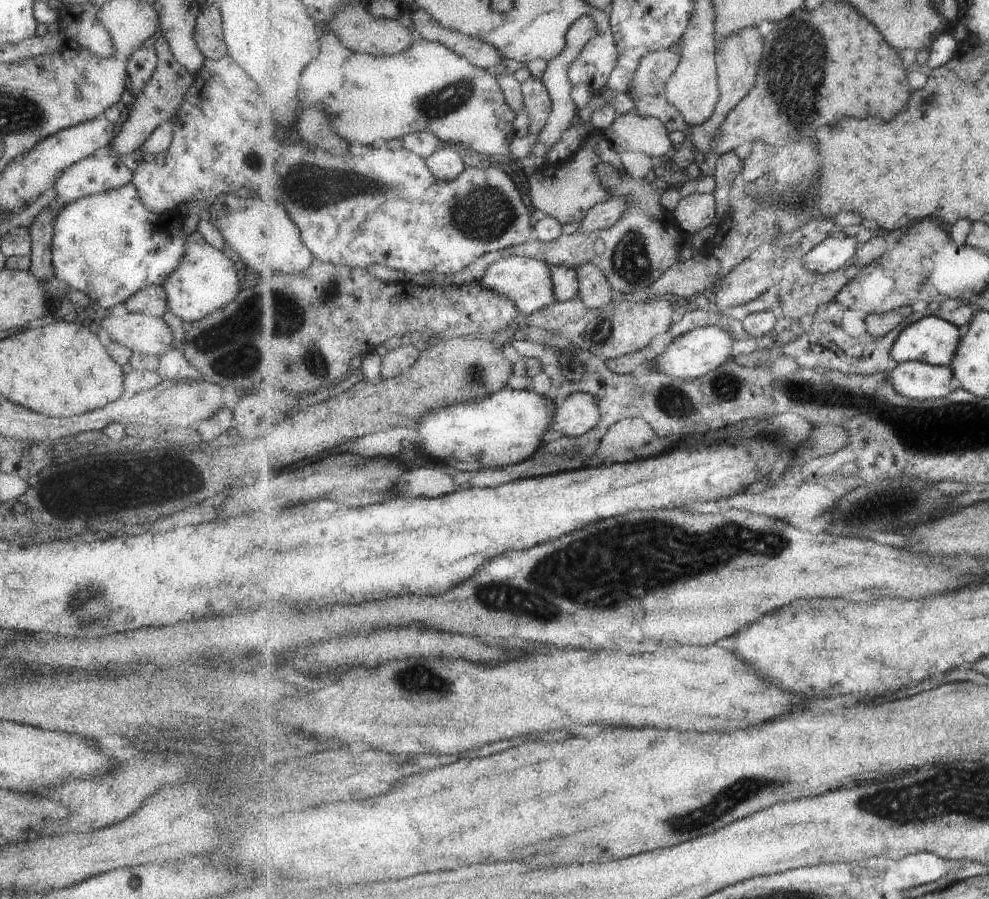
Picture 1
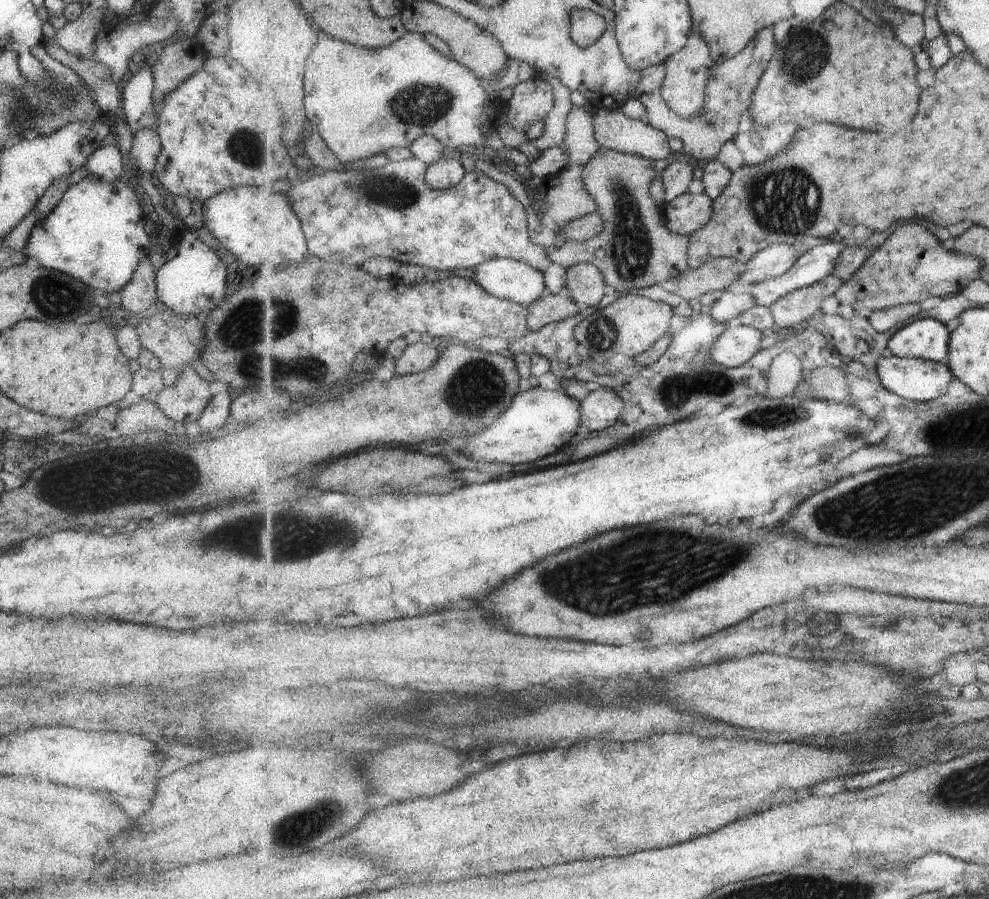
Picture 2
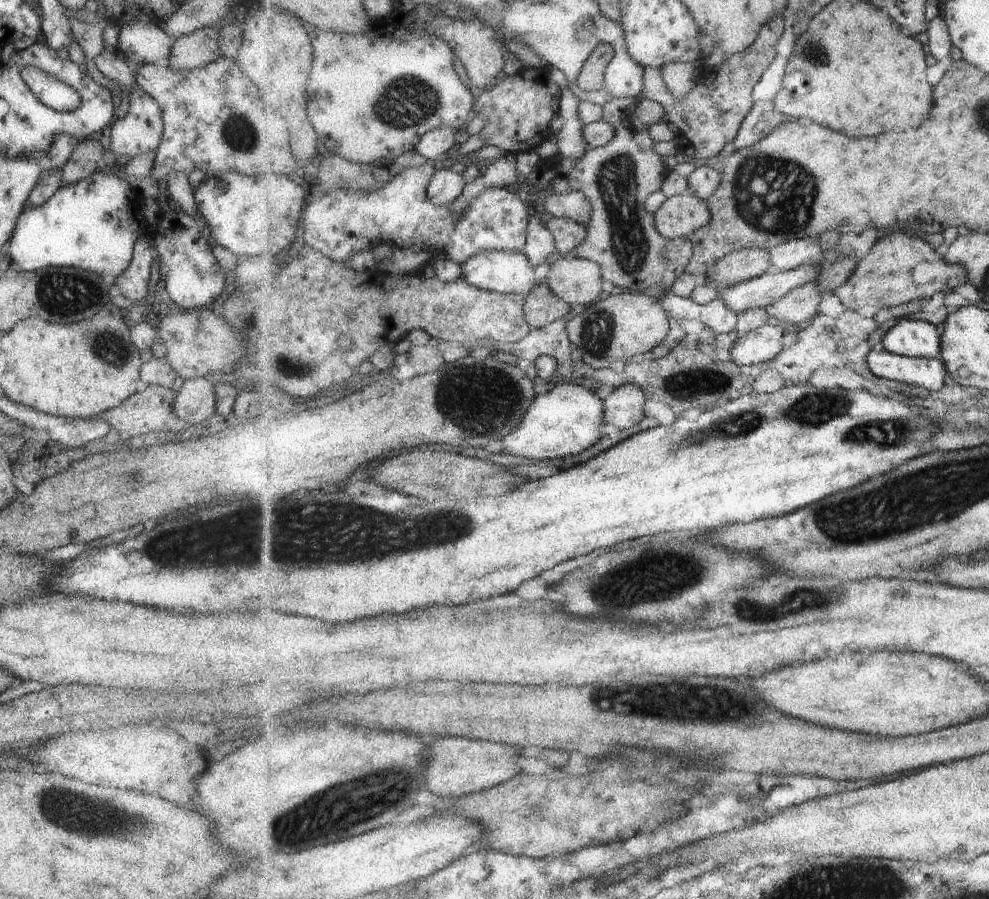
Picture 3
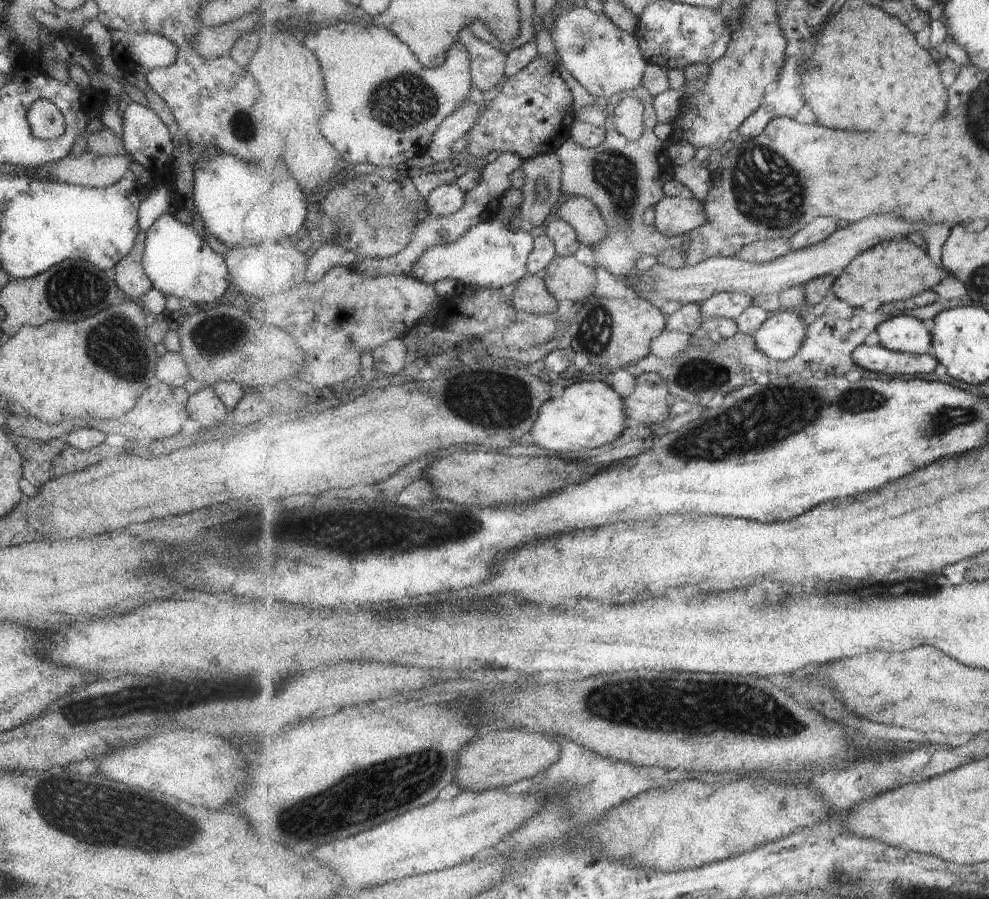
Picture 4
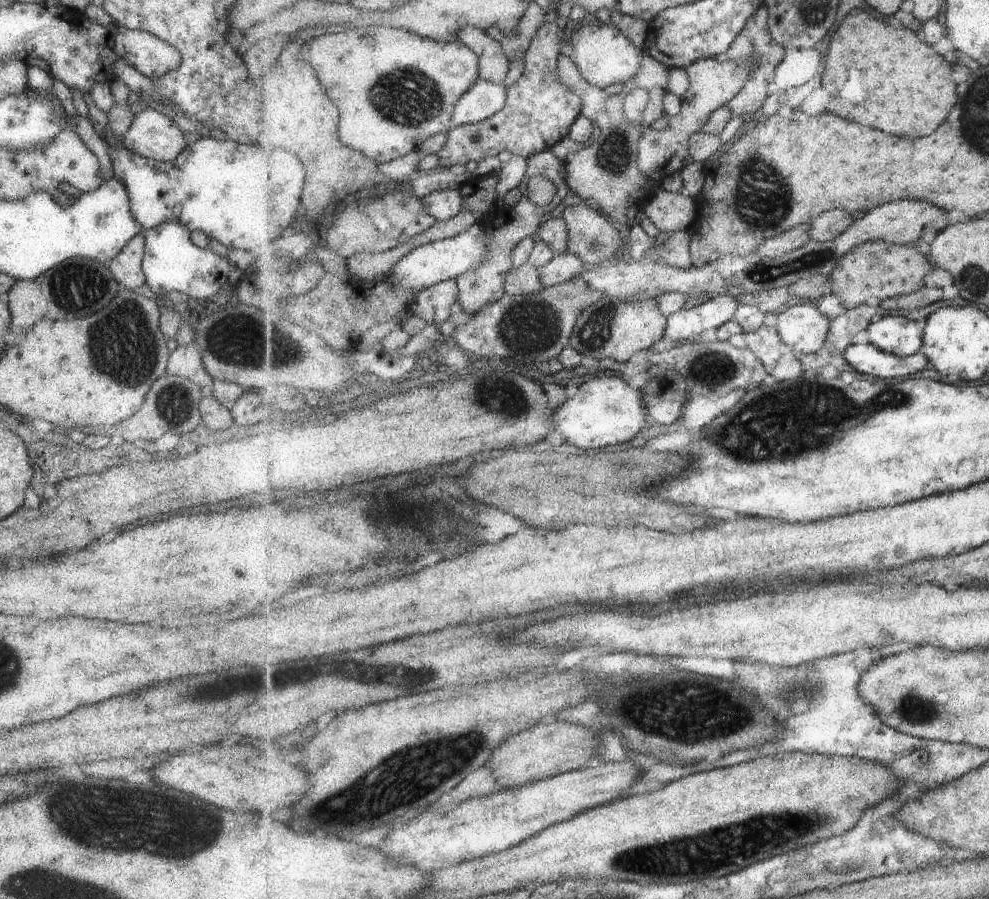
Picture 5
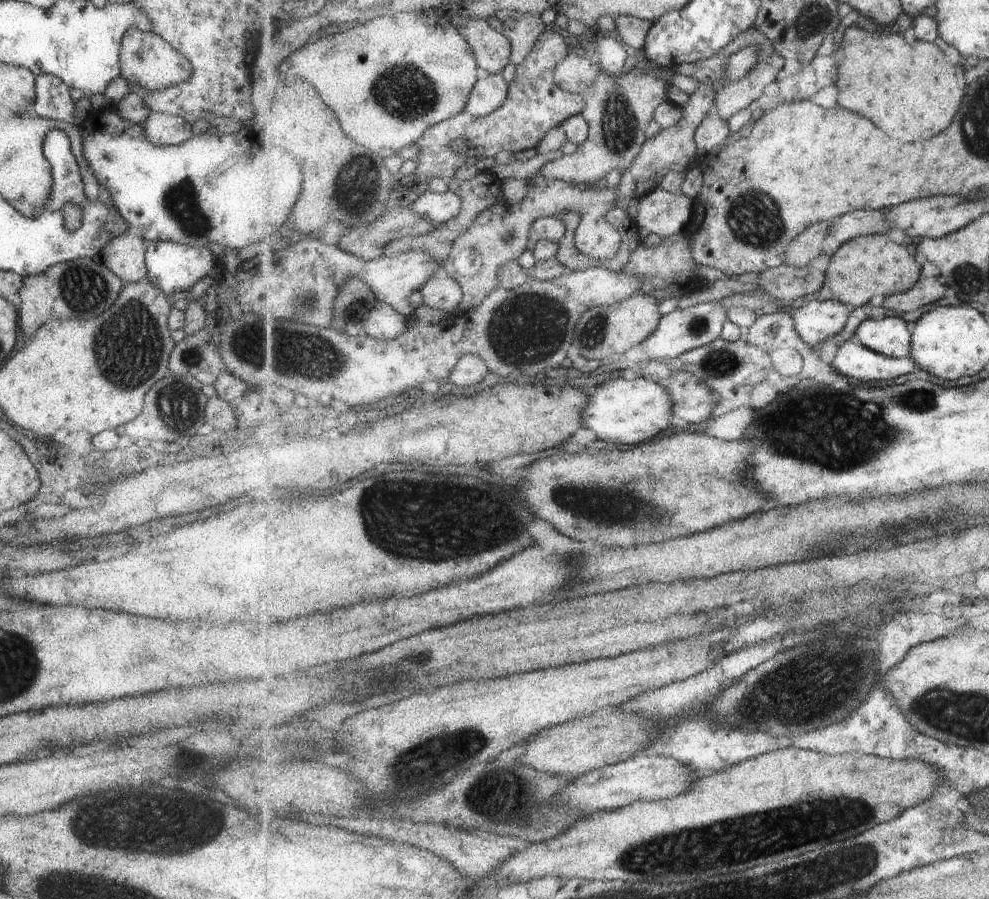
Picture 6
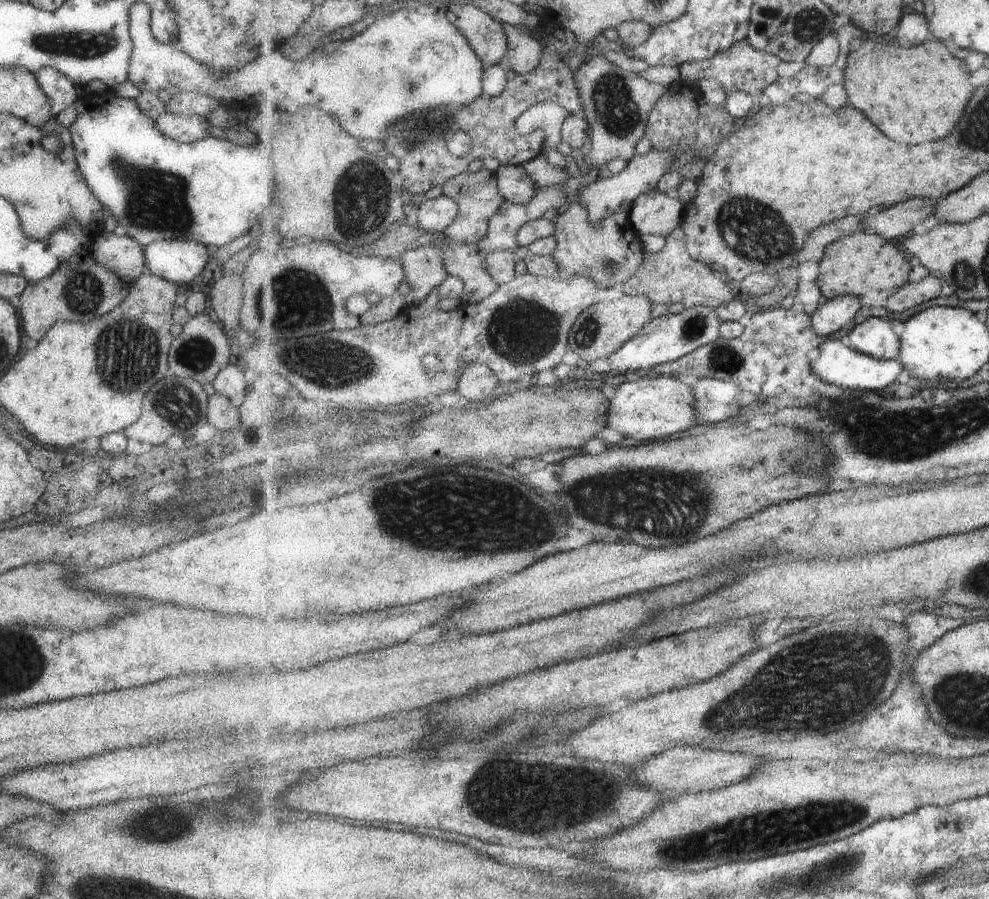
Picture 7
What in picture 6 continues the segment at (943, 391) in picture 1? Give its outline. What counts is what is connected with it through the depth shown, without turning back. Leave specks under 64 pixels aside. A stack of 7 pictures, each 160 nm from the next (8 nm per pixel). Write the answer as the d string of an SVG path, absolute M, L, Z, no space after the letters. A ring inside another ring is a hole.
M844 342L829 364L837 373L863 382L895 380L912 373L917 366L913 357L896 359L875 352L859 342Z

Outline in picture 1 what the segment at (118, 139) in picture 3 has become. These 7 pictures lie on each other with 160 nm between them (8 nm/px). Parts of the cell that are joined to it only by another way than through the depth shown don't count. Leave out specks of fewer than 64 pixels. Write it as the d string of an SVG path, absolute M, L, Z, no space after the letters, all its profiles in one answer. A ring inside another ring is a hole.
M144 43L128 56L126 71L134 97L143 90L144 84L149 80L155 68L156 54L151 48L153 46L148 47ZM97 152L97 155L85 156L81 160L70 164L54 182L53 191L57 194L50 200L47 208L56 215L56 212L64 207L64 204L83 198L84 196L99 194L121 185L127 184L132 179L132 166L125 164L117 155L108 155Z

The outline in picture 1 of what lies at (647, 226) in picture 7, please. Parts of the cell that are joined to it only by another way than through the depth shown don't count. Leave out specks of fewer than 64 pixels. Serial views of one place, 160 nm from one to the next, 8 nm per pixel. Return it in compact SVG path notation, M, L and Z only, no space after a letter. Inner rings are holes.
M693 193L683 197L671 213L680 227L690 235L705 230L717 221L717 201L714 193Z

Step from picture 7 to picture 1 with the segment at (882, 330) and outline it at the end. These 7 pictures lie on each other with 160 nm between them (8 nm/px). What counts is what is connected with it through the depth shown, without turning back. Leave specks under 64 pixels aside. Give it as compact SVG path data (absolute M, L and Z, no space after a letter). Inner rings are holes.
M928 316L911 323L897 337L892 348L892 357L898 363L921 361L934 365L951 367L960 347L964 330L941 317Z

